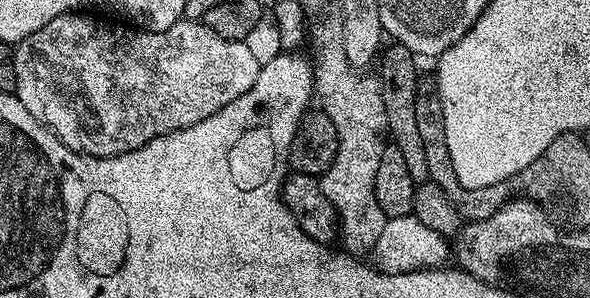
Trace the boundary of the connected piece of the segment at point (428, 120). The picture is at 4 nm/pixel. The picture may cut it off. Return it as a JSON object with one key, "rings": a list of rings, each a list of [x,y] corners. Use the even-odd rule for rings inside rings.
{"rings":[[[421,78],[417,82],[414,117],[418,124],[418,137],[422,137],[422,149],[426,149],[426,169],[428,170],[428,178],[431,180],[419,184],[414,193],[412,214],[418,221],[422,221],[422,225],[434,229],[434,233],[452,237],[462,226],[460,211],[465,215],[463,218],[468,221],[485,219],[493,215],[501,205],[508,202],[510,198],[508,183],[495,183],[482,189],[470,189],[463,187],[458,181],[451,163],[448,162],[448,143],[444,140],[444,110],[440,104],[440,96],[436,94],[436,84],[431,78]],[[451,198],[456,202],[457,208],[452,204]]]}

